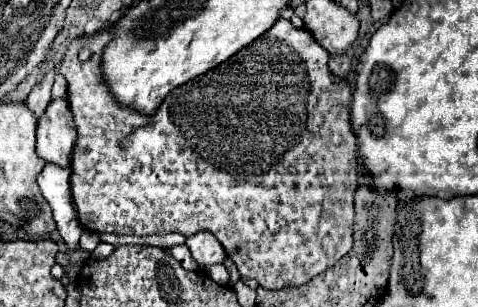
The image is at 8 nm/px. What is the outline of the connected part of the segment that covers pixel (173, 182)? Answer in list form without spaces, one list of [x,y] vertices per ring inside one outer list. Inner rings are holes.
[[[279,17],[277,23],[257,37],[253,43],[237,51],[233,57],[223,61],[221,65],[209,69],[207,73],[179,85],[173,89],[165,101],[157,107],[153,115],[135,113],[135,109],[121,105],[111,89],[107,87],[105,79],[101,77],[101,55],[109,41],[113,39],[113,29],[103,29],[93,35],[81,35],[71,39],[67,51],[63,55],[59,73],[67,79],[67,99],[73,111],[75,127],[77,127],[77,143],[71,155],[71,189],[73,189],[73,203],[79,213],[79,221],[87,231],[95,233],[115,233],[115,235],[163,235],[163,233],[181,233],[191,237],[199,231],[209,231],[217,237],[223,245],[225,253],[237,265],[241,277],[255,279],[265,289],[285,289],[297,287],[307,283],[309,279],[317,277],[331,265],[335,265],[343,255],[347,255],[353,247],[353,195],[359,185],[359,165],[357,165],[357,137],[349,125],[349,103],[351,103],[351,87],[347,79],[335,77],[329,67],[329,53],[317,45],[313,35],[305,29],[297,29],[291,25],[289,19]],[[79,49],[91,49],[89,61],[79,61]]]

